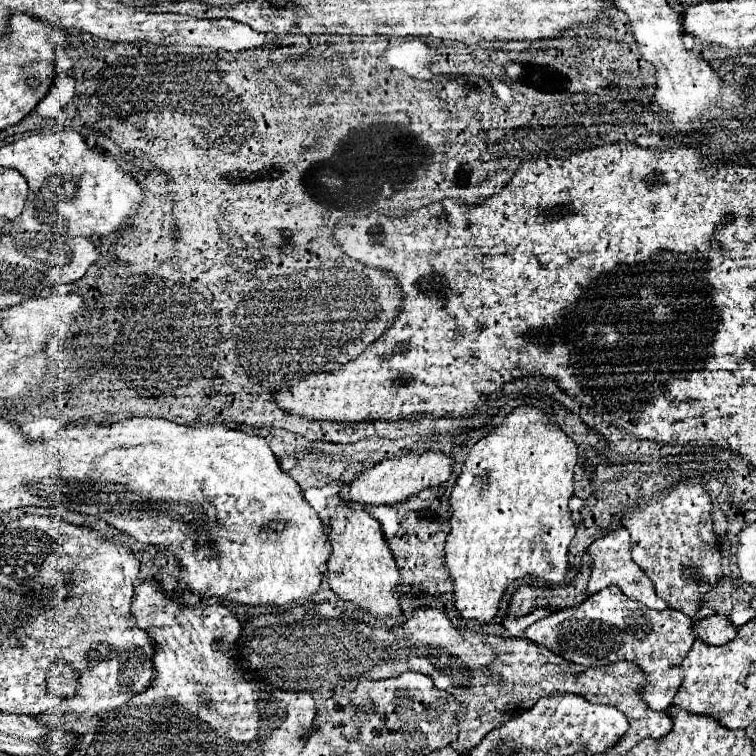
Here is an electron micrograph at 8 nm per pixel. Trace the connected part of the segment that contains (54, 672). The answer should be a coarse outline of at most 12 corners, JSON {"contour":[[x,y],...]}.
{"contour":[[63,662],[51,664],[47,682],[53,696],[75,692],[75,672]]}

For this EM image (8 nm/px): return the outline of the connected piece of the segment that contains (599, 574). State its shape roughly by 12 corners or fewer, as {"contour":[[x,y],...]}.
{"contour":[[623,526],[589,546],[587,592],[615,584],[647,608],[665,610],[631,560]]}

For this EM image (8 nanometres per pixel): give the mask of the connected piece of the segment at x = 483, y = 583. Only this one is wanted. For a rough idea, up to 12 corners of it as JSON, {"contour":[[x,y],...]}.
{"contour":[[517,408],[467,454],[445,568],[463,622],[561,584],[577,444]]}

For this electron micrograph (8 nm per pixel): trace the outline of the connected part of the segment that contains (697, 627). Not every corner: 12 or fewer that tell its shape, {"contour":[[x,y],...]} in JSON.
{"contour":[[723,614],[693,624],[693,634],[711,646],[723,646],[737,630]]}

